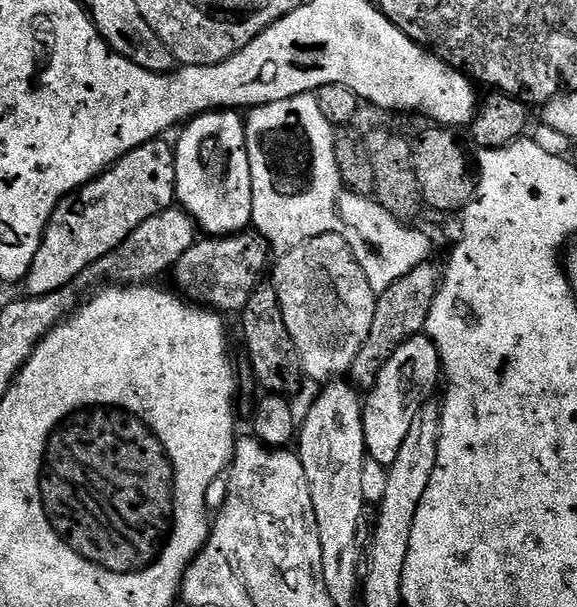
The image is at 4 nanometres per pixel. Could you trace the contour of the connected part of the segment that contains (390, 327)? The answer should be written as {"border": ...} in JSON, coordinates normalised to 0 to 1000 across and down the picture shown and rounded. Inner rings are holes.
{"border":[[[724,450],[702,453],[692,465],[679,466],[671,478],[655,483],[648,529],[643,530],[643,550],[636,557],[636,563],[629,563],[629,577],[622,577],[622,583],[615,583],[615,596],[603,610],[610,631],[620,641],[646,639],[657,623],[657,610],[664,610],[664,603],[671,603],[671,595],[685,575],[700,560],[709,560],[735,542],[745,507],[745,489],[730,486],[726,456]]]}

